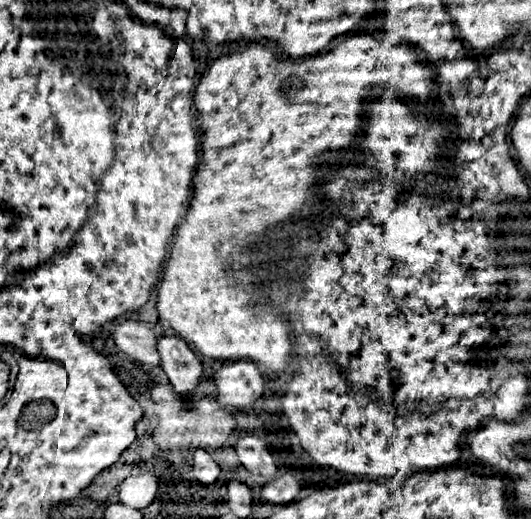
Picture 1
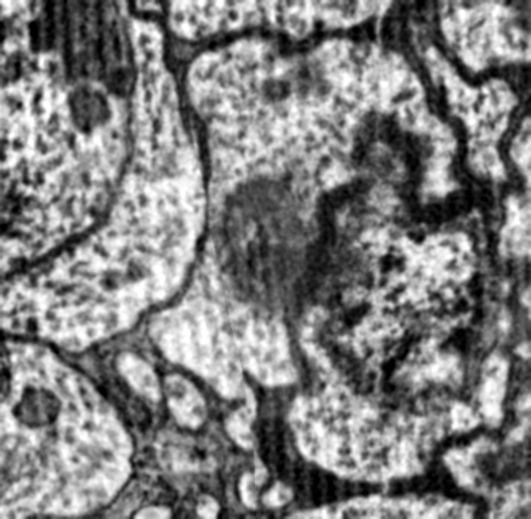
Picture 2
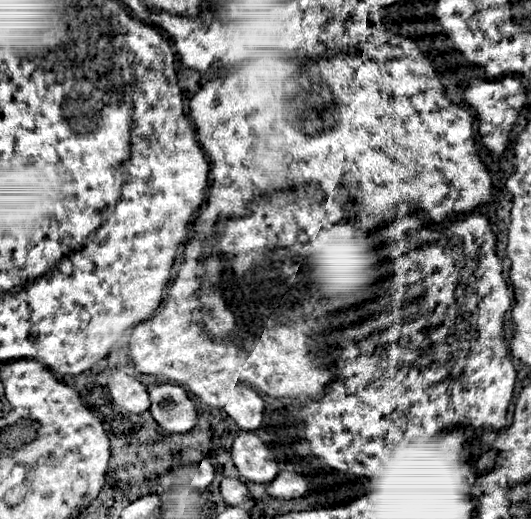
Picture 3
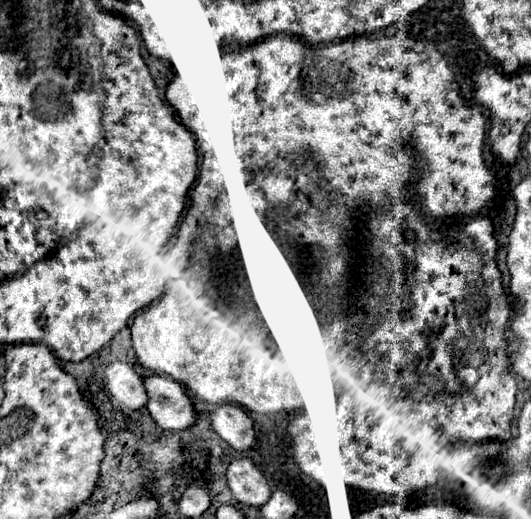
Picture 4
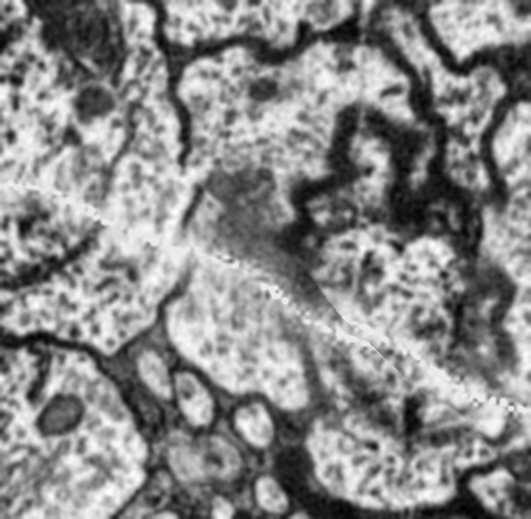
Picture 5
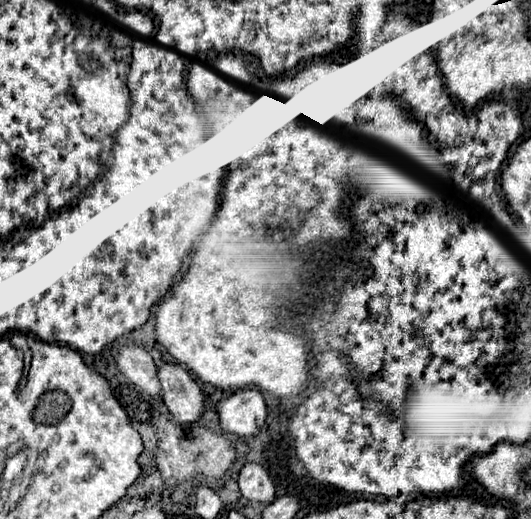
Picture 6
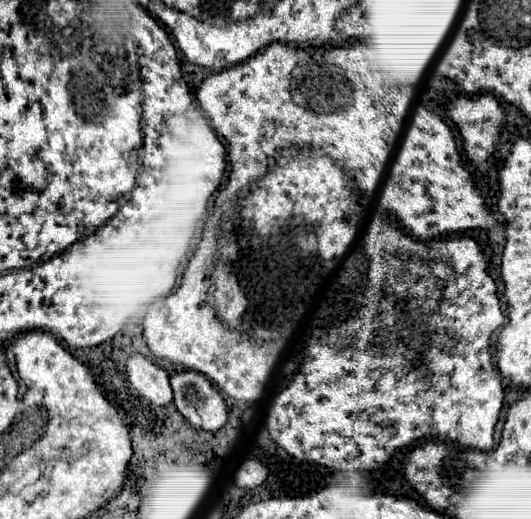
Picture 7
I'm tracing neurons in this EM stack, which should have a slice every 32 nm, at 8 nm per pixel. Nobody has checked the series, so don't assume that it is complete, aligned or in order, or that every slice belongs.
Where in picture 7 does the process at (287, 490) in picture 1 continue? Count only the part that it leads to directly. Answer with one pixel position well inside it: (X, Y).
(249, 474)

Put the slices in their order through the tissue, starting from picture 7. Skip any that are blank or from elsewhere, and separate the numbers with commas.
7, 3, 4, 2, 5, 6, 1

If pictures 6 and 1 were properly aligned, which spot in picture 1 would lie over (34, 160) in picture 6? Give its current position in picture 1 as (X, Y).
(23, 207)

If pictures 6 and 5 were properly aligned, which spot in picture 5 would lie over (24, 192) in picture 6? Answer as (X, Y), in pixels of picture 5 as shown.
(40, 235)

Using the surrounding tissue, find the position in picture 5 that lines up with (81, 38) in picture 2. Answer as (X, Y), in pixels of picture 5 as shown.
(68, 17)

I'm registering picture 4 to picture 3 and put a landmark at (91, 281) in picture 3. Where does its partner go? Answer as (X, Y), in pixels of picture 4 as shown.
(92, 268)

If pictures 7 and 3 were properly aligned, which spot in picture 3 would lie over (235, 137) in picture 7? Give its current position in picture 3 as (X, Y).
(220, 156)

